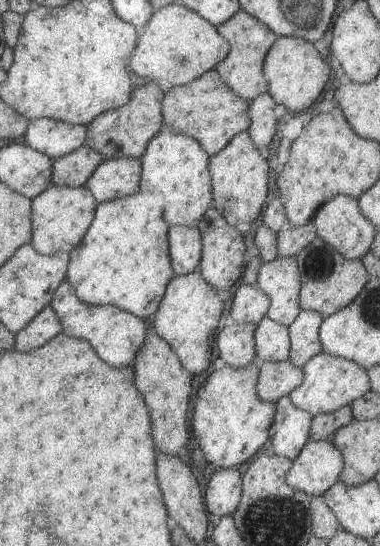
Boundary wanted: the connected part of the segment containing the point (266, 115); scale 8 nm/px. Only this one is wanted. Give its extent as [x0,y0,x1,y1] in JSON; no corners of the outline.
[249,91,278,149]

